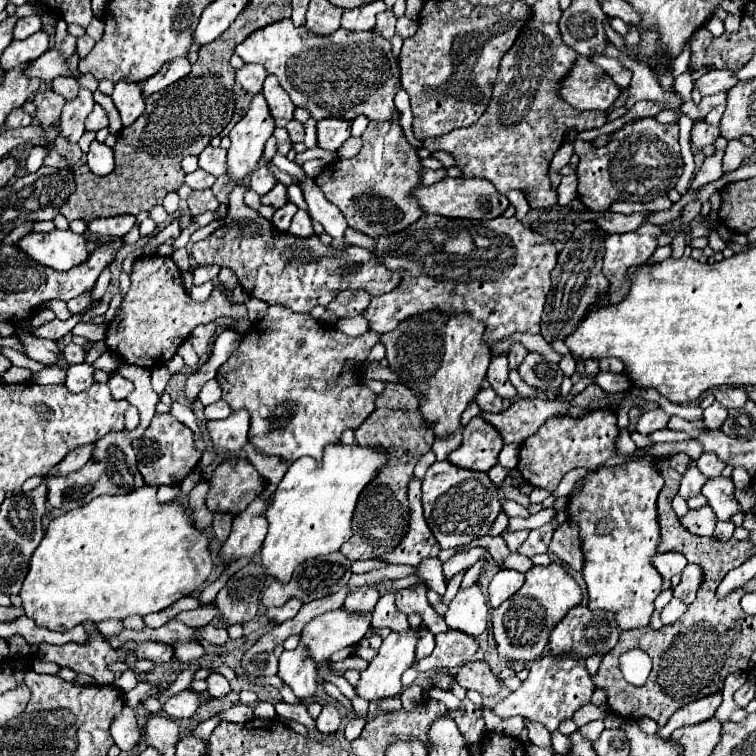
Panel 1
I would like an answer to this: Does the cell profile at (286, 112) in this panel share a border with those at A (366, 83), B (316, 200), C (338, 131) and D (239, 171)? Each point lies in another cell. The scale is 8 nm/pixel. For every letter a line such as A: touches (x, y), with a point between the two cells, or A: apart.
A: touches (283, 88)
B: apart
C: apart
D: touches (268, 108)

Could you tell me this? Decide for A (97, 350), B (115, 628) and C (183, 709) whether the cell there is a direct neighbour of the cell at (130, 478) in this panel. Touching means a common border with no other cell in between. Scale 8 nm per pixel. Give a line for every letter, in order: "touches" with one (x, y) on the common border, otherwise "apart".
A: apart
B: apart
C: apart

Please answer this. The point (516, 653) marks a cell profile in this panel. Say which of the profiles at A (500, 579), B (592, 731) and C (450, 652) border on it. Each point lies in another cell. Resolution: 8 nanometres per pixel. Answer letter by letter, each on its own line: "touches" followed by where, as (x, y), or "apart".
A: touches (512, 595)
B: apart
C: apart

